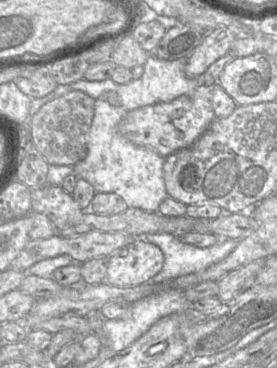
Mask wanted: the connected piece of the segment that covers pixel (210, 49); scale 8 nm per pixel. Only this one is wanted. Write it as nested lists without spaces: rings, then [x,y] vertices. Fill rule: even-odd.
[[[227,27],[216,28],[205,33],[203,41],[187,58],[185,75],[197,79],[219,58],[229,53],[236,35]]]

